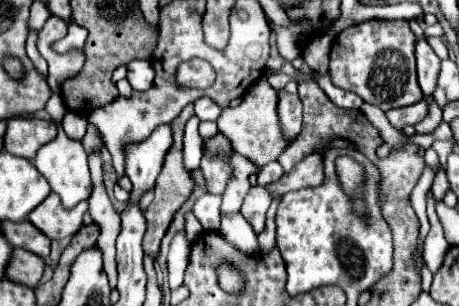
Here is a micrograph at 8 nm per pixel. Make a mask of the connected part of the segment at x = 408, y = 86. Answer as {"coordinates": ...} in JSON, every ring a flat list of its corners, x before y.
{"coordinates":[[371,19,371,21,363,21,341,31,331,47,329,75,331,75,333,85,345,91,357,93,365,103,377,105,383,111,389,111,393,107,407,107,423,99,423,91,419,91,417,73,415,73,415,35,409,29,409,23,405,19,397,19,397,21]]}

